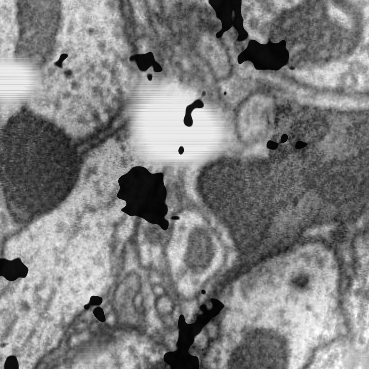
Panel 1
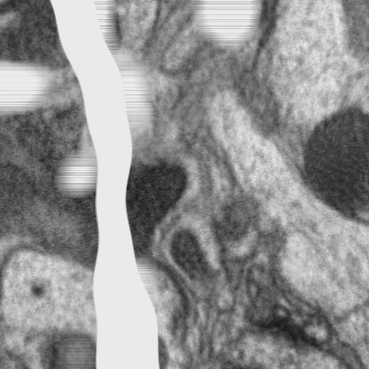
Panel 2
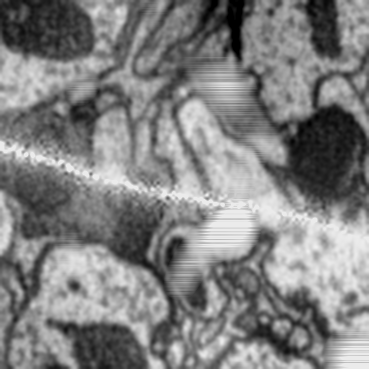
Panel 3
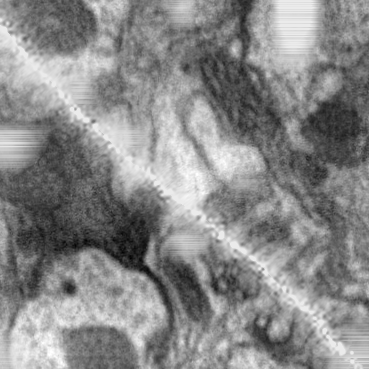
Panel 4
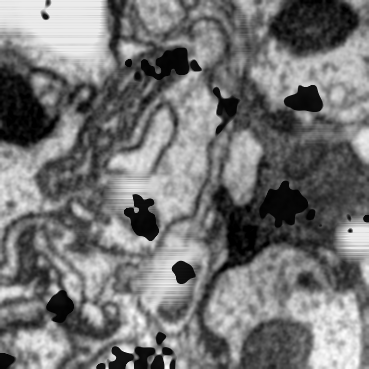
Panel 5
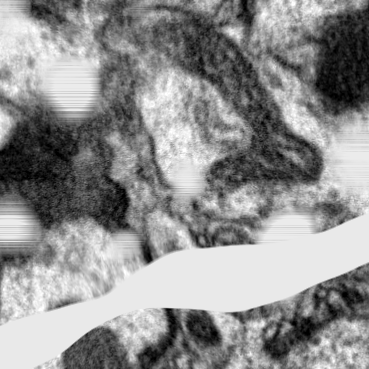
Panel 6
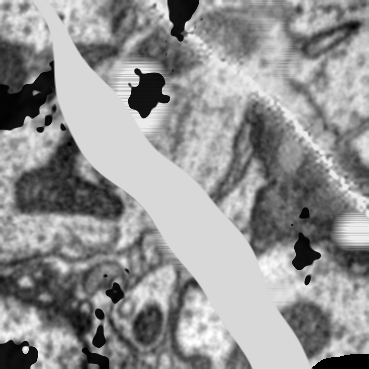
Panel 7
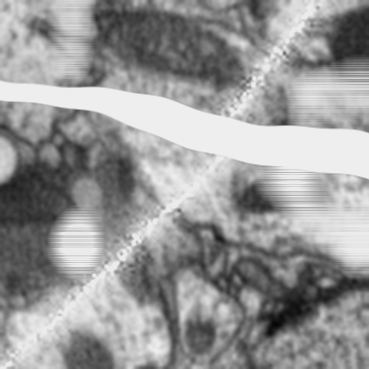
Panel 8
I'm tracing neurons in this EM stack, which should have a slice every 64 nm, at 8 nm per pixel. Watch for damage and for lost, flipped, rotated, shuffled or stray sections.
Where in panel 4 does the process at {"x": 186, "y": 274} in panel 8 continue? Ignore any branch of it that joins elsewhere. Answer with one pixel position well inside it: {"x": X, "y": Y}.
{"x": 188, "y": 283}

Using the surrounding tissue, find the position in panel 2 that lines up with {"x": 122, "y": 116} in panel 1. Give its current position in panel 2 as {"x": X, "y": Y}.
{"x": 265, "y": 111}

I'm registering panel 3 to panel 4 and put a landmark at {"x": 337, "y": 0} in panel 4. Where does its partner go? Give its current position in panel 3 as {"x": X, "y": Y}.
{"x": 334, "y": 4}

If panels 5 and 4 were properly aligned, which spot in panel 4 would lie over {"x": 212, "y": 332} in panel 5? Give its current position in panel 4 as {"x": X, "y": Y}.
{"x": 161, "y": 338}

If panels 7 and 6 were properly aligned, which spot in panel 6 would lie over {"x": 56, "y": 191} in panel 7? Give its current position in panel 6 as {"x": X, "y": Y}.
{"x": 275, "y": 158}

